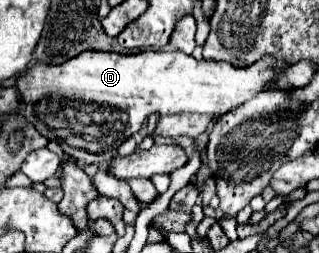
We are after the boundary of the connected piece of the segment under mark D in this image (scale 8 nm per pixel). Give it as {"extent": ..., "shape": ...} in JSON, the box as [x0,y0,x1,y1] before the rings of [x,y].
{"extent":[17,49,289,163],"shape":[[[147,49],[135,55],[85,51],[85,55],[77,55],[77,59],[69,59],[69,63],[57,67],[37,63],[21,75],[17,87],[23,93],[21,115],[25,115],[41,135],[57,141],[75,161],[107,163],[117,157],[117,147],[135,135],[151,113],[209,113],[221,117],[259,91],[269,89],[267,83],[287,67],[289,65],[277,63],[273,57],[265,57],[251,67],[233,69],[229,63],[195,61],[181,51]]]}

